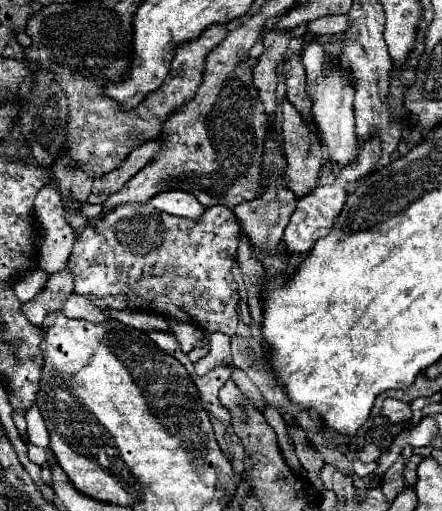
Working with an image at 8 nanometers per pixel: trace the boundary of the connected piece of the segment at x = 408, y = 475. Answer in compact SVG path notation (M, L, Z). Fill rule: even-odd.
M411 455L411 459L407 461L407 465L405 465L405 481L407 481L407 485L413 485L417 481L417 465L423 459L425 457L421 457L421 455Z

